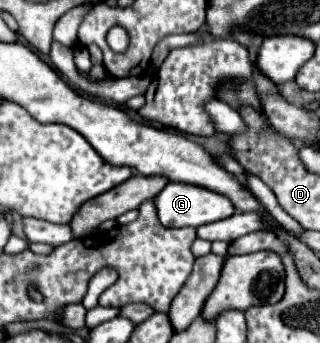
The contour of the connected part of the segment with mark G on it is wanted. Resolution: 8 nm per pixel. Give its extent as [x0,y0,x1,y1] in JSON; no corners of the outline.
[154,182,236,228]

